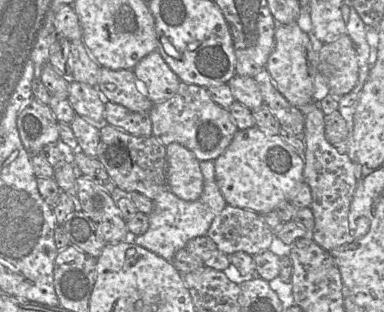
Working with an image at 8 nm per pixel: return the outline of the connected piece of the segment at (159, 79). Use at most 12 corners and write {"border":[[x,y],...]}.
{"border":[[159,51],[132,70],[153,103],[181,82]]}

